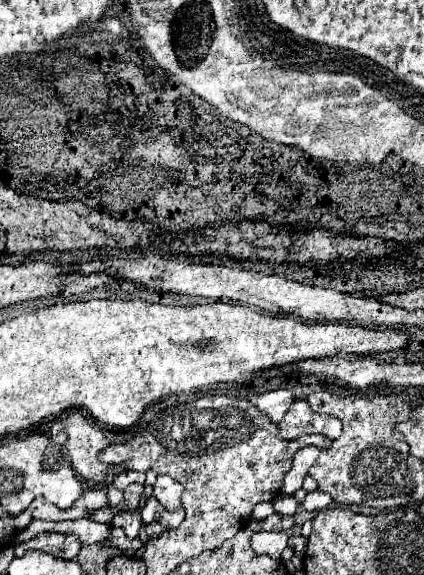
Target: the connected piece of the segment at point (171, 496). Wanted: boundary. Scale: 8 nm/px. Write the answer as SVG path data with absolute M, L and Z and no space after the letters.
M159 475L157 481L153 483L153 495L167 511L179 509L181 493L183 493L183 487L177 481L173 481L169 475Z

